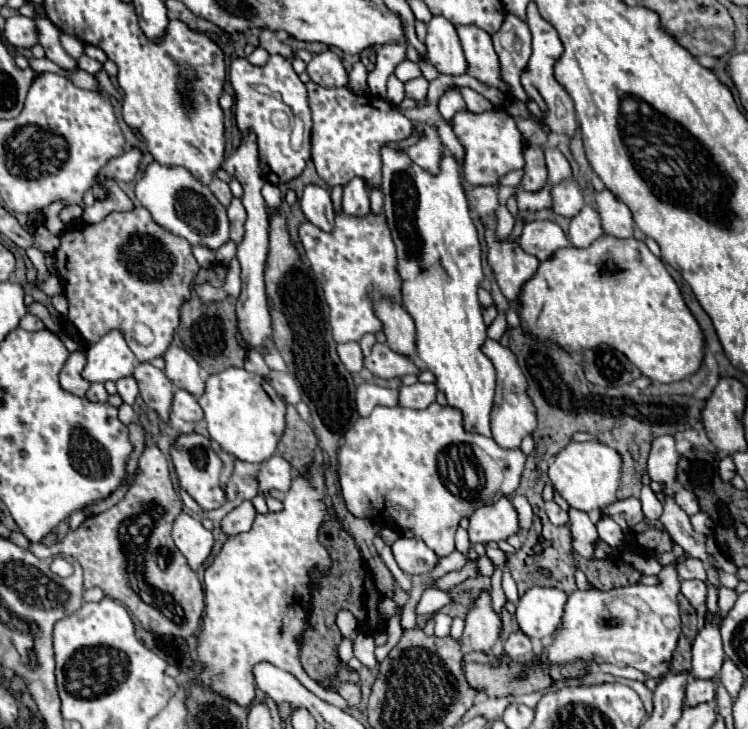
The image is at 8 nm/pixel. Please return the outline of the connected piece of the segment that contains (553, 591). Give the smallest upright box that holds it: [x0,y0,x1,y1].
[516,587,566,639]

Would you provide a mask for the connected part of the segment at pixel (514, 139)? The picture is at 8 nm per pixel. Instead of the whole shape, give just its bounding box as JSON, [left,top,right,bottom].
[450,109,524,185]

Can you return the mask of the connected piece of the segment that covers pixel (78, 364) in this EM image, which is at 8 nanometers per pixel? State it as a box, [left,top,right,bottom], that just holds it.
[60,351,90,397]

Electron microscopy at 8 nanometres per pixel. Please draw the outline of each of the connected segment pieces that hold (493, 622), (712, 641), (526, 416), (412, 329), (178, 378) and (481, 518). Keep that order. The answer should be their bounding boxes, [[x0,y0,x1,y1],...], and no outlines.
[[462,591,502,651],[692,613,726,679],[482,339,536,449],[376,299,416,359],[164,345,204,397],[468,497,518,545]]

